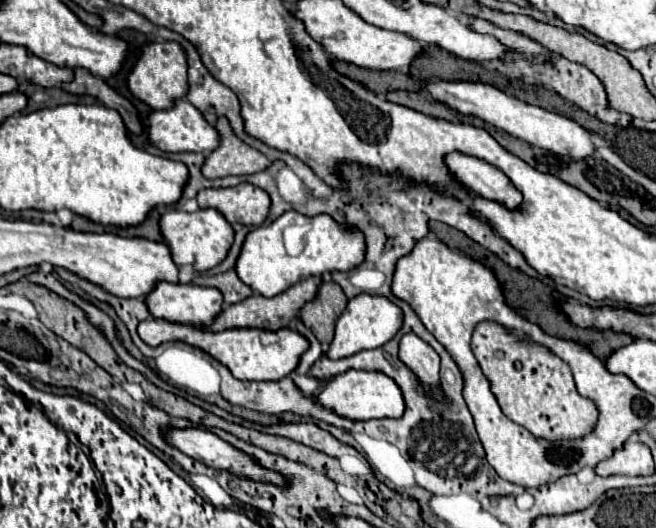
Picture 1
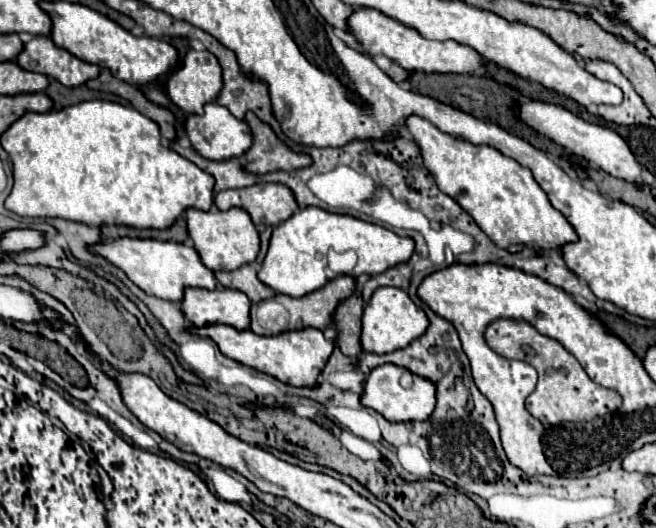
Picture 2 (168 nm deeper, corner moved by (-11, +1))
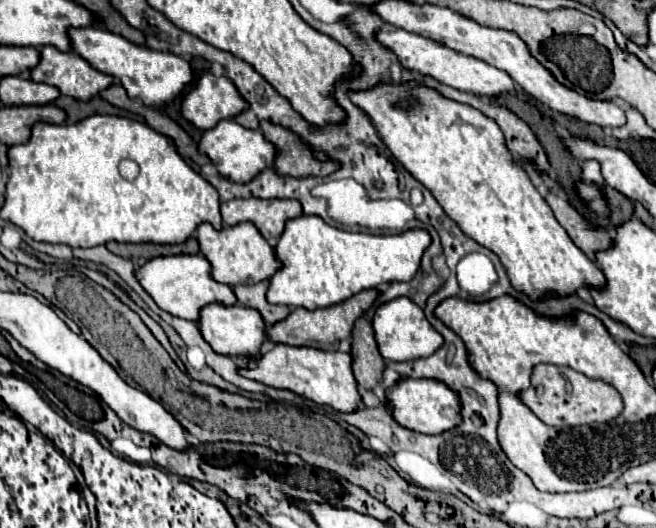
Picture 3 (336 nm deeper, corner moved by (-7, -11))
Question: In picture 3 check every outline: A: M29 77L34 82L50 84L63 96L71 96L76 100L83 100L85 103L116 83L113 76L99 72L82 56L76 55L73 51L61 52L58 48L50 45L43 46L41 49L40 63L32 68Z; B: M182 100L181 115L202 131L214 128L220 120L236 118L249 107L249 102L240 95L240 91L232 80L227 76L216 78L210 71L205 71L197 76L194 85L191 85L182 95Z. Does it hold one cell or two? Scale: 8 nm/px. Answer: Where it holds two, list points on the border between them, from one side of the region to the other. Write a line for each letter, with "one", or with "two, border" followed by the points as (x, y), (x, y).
A: one
B: one

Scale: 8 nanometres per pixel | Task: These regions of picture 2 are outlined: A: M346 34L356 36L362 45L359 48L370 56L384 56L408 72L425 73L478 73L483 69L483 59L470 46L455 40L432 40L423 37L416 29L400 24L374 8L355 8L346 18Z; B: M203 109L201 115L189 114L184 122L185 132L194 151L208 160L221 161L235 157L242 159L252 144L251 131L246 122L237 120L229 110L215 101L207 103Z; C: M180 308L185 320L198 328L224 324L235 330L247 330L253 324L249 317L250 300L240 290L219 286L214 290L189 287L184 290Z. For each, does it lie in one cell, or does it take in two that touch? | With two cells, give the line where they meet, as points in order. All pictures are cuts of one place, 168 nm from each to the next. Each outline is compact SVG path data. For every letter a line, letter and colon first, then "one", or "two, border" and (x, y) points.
A: one
B: one
C: one

